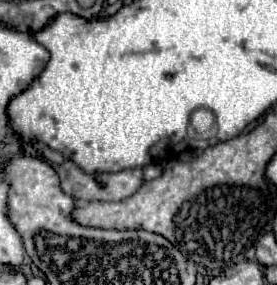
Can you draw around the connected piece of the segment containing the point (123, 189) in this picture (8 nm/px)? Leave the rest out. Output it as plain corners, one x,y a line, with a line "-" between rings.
67,160
57,168
57,174
61,178
61,188
65,194
87,202
89,200
117,202
135,194
143,184
143,168
103,172
103,174
97,174
95,178
91,174
85,174
71,160

